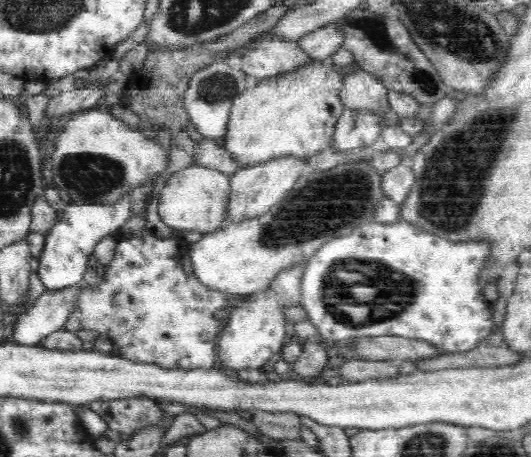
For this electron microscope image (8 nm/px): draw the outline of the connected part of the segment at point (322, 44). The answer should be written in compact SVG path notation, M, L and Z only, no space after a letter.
M333 23L305 33L298 41L302 51L315 60L330 63L331 55L341 48L342 33Z

